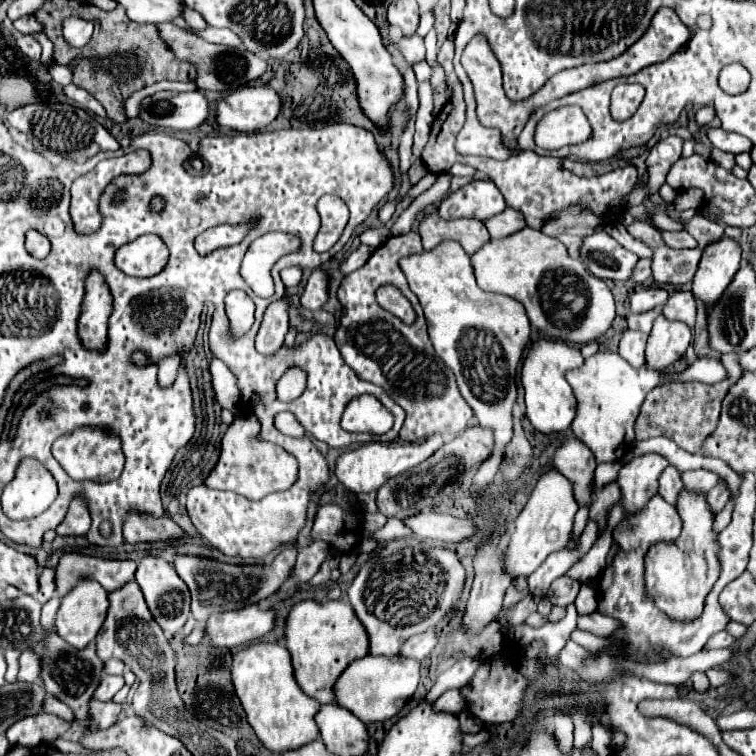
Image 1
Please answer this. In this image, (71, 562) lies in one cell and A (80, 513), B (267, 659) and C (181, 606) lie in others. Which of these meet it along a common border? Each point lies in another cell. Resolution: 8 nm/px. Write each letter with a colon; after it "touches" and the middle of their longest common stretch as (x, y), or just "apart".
A: apart
B: apart
C: touches (136, 569)

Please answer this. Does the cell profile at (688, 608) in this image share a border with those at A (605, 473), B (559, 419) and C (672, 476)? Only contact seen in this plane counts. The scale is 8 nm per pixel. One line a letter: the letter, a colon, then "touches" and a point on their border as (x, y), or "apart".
A: apart
B: apart
C: touches (678, 496)

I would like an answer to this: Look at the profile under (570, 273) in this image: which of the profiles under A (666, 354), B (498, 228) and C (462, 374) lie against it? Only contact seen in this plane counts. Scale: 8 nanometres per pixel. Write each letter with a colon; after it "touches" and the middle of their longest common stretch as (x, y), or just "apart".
A: apart
B: touches (509, 234)
C: touches (500, 294)

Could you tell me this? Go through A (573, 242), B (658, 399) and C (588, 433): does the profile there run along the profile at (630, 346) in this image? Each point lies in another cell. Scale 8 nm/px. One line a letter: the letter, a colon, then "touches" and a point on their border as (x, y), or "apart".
A: apart
B: apart
C: touches (626, 360)

